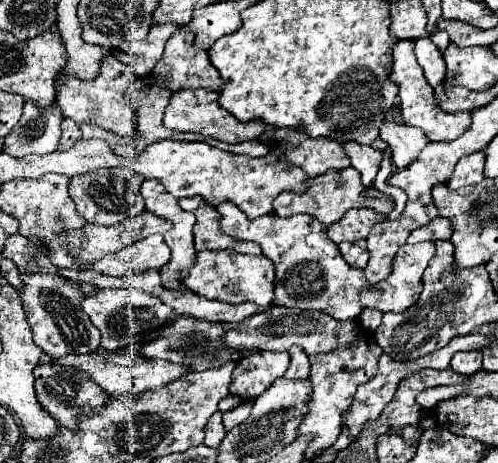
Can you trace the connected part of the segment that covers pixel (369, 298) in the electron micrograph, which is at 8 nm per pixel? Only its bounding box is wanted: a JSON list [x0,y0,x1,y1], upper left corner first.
[360,241,434,313]

